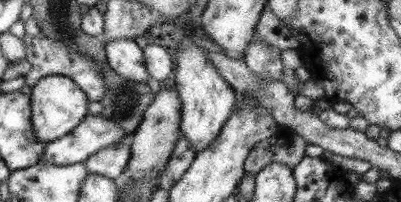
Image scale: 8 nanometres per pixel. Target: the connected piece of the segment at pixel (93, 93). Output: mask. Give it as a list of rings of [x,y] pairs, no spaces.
[[[31,16],[24,22],[24,34],[22,39],[25,50],[24,58],[31,64],[31,70],[23,76],[27,86],[32,87],[45,76],[57,75],[70,78],[91,102],[97,102],[104,97],[106,91],[104,78],[100,75],[100,66],[93,59],[81,56],[77,52],[69,53],[61,44],[45,38]]]

